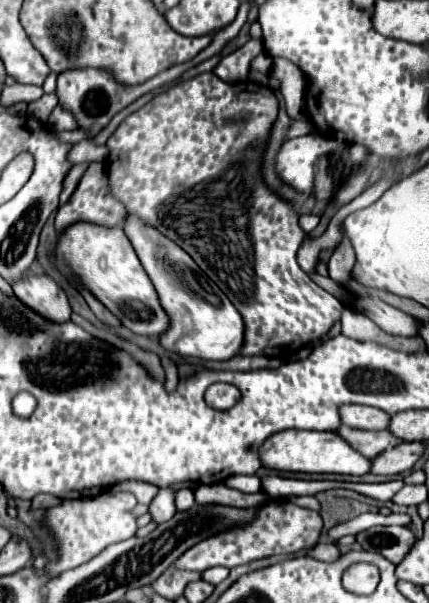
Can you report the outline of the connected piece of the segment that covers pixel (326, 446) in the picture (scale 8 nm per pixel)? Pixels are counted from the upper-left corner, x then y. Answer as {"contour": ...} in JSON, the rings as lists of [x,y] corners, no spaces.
{"contour":[[[289,429],[275,433],[261,445],[259,461],[263,467],[289,473],[339,473],[339,475],[365,475],[371,461],[349,447],[333,431],[309,431]]]}

